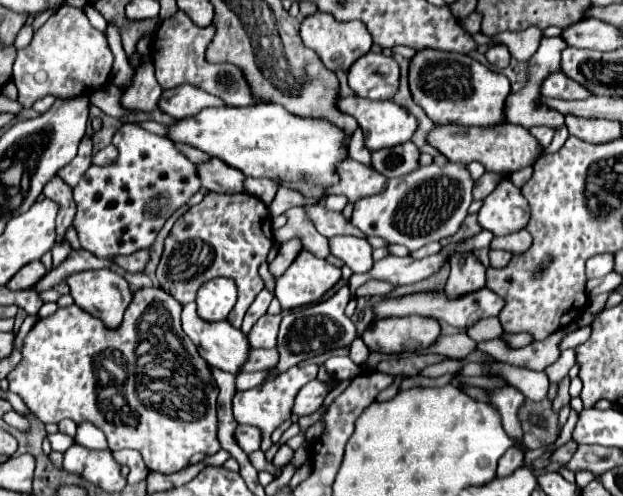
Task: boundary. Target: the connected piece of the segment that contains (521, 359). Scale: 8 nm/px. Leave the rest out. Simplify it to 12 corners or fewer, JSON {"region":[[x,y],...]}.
{"region":[[570,323],[546,341],[508,347],[502,339],[480,341],[478,349],[502,363],[544,371],[560,357]]}

